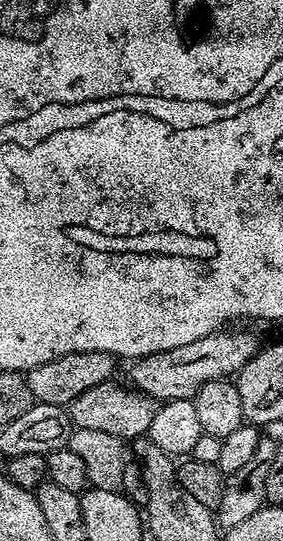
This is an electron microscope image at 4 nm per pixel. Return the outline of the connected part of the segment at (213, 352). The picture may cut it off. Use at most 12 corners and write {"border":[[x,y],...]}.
{"border":[[220,329],[130,364],[151,401],[194,400],[259,352],[251,331]]}

